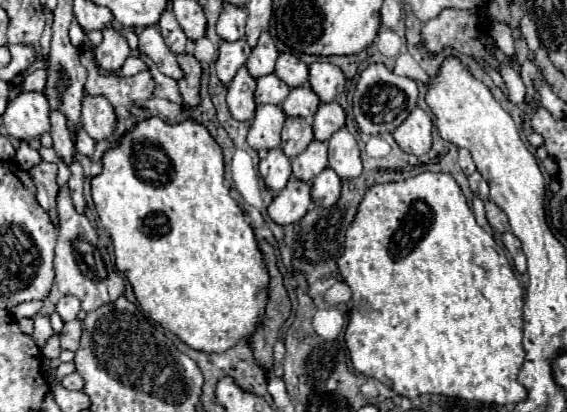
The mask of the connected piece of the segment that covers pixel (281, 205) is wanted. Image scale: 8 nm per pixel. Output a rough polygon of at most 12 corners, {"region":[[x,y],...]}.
{"region":[[297,178],[273,198],[267,212],[277,224],[307,214],[311,186]]}

